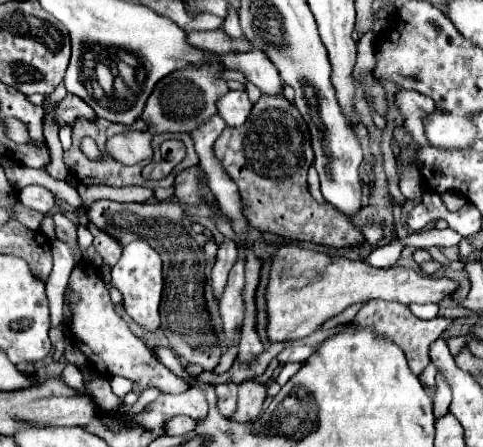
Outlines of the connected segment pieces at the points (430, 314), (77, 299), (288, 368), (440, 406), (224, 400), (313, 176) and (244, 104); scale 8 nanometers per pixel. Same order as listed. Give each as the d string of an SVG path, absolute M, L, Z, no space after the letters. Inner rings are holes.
M413 303L413 305L409 305L409 309L421 319L433 319L433 317L437 317L437 311L439 311L439 307L435 303L425 303L425 305Z
M79 265L73 269L69 279L69 295L71 295L71 309L73 309L73 321L71 321L71 333L75 335L75 345L87 355L89 367L97 371L103 377L121 375L137 383L139 387L157 387L161 393L177 395L189 389L189 385L179 379L175 373L171 373L155 355L151 347L147 347L141 339L137 339L127 323L115 313L115 307L109 299L109 291L105 289L105 283L101 279L101 273L93 265Z
M287 363L287 365L281 369L281 373L279 373L279 377L277 377L277 383L279 383L279 385L285 385L285 383L301 369L301 365L303 365L303 363Z
M437 377L437 393L435 393L433 401L435 401L435 417L439 419L439 417L447 415L449 403L451 403L451 389L441 377Z
M235 383L217 387L217 409L223 417L233 417L237 409L237 385Z
M311 167L309 169L309 191L311 191L311 195L317 199L317 201L325 201L323 199L323 195L321 195L321 191L319 191L319 175L317 175L317 171Z
M229 91L217 99L217 115L225 119L229 127L241 127L247 121L253 103L245 91Z

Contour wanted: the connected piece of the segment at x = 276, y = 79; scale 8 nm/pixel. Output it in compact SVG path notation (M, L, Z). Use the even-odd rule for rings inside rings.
M255 49L251 53L227 53L227 55L217 55L215 57L217 63L223 65L223 69L233 69L233 71L241 71L247 81L251 81L253 85L257 85L261 89L261 93L269 93L269 95L277 95L283 91L281 85L281 77L277 67L271 63L271 59Z

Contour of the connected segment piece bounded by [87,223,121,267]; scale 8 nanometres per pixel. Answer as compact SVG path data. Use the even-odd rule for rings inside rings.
M89 223L87 227L89 227L89 231L91 231L91 233L93 233L93 237L95 237L93 247L95 247L95 249L97 249L97 253L103 257L103 261L105 261L105 263L109 263L109 265L113 267L113 265L117 263L117 249L121 249L119 241L117 241L115 237L111 237L111 235L103 233L101 229L97 229L93 223Z

